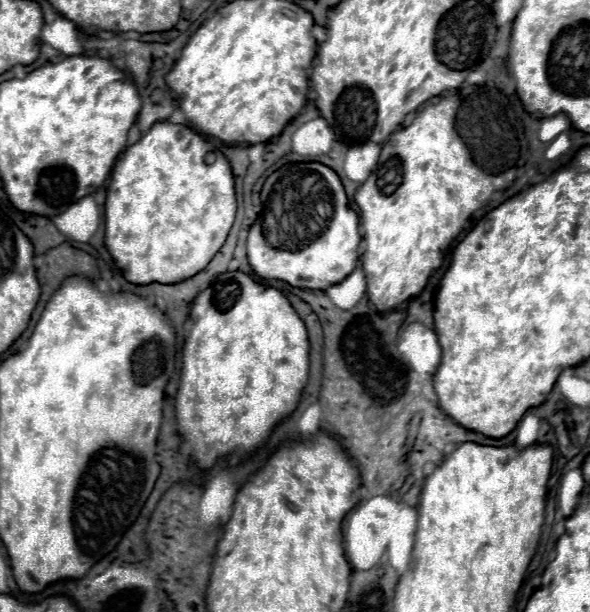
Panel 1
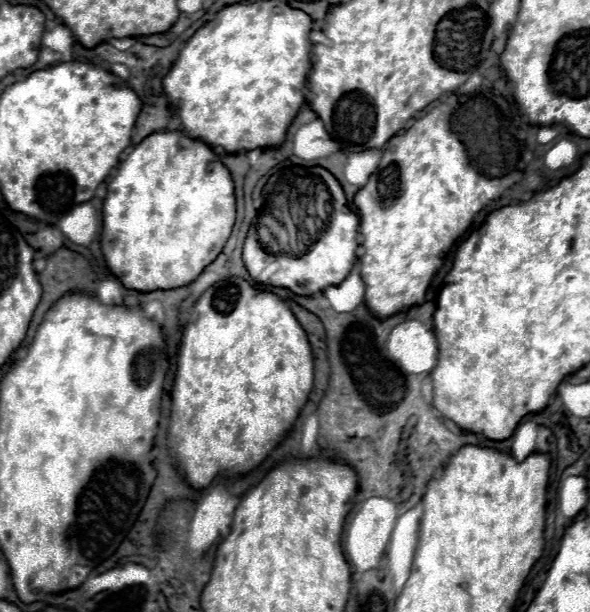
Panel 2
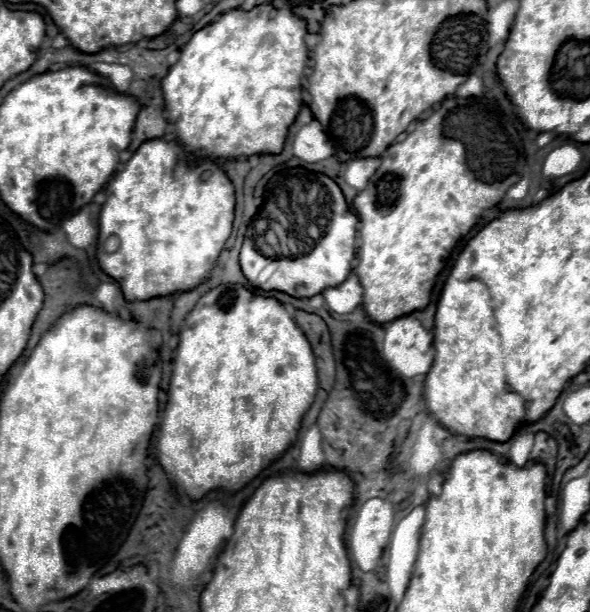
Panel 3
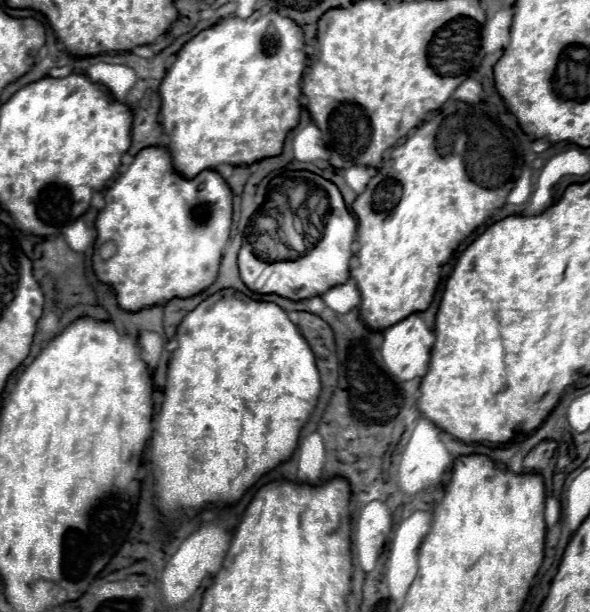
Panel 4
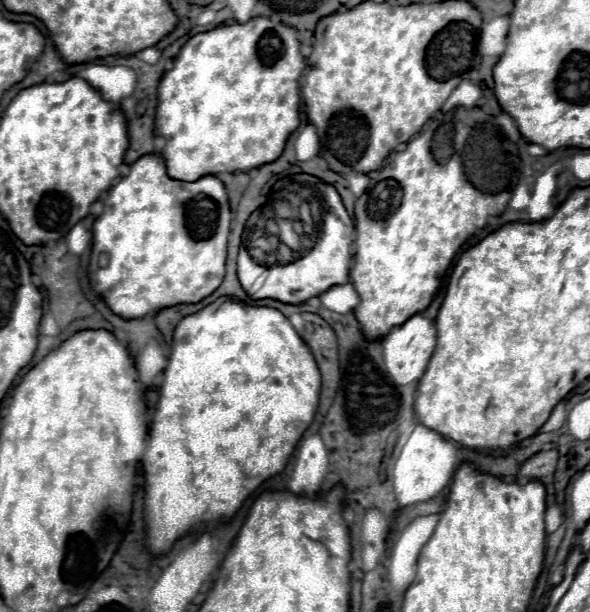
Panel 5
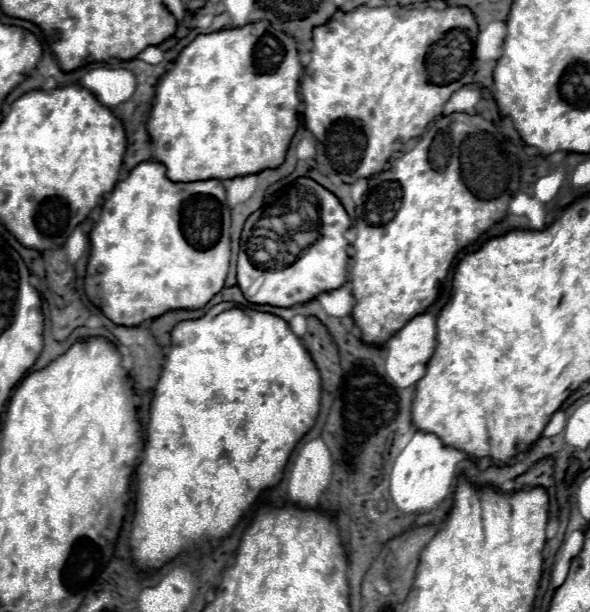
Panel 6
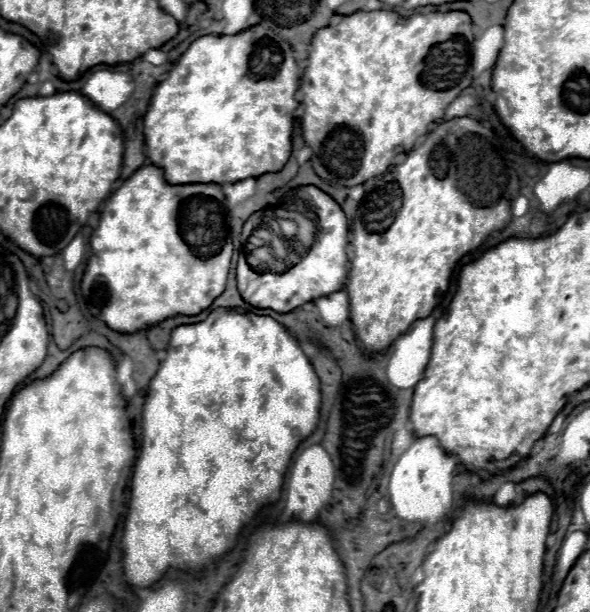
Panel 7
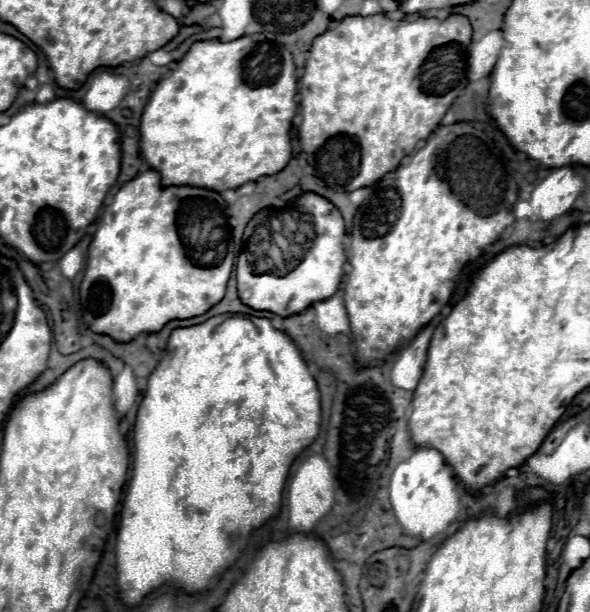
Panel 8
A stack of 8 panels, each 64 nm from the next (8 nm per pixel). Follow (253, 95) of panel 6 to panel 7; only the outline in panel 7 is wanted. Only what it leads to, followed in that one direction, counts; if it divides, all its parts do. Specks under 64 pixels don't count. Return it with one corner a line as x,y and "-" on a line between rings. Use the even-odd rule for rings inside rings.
254,26
250,30
244,30
234,36
200,36
190,44
190,48
178,58
174,68
168,72
168,78
160,82
154,88
154,94
150,98
146,116
144,116
144,146
146,146
146,158
164,170
164,180
168,184
236,184
246,178
258,178
266,172
278,172
284,168
292,154
292,128
294,128
294,110
298,108
298,102
294,100
294,94
298,90
298,66
294,60
294,52
288,42
284,42
274,30
264,26

